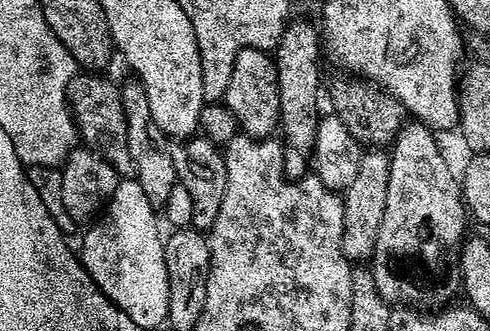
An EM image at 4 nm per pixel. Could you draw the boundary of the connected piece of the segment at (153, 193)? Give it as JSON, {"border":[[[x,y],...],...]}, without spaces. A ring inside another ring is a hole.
{"border":[[[138,79],[122,81],[119,93],[125,110],[125,126],[129,138],[129,158],[133,158],[135,170],[133,178],[145,190],[145,198],[149,198],[149,206],[162,210],[169,202],[169,194],[176,184],[175,167],[173,166],[172,145],[169,137],[162,132],[161,126],[153,122],[153,113],[149,111],[149,98],[145,94]]]}

